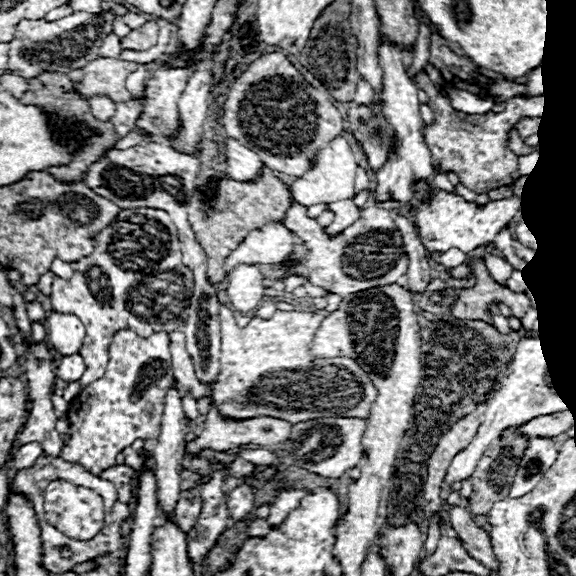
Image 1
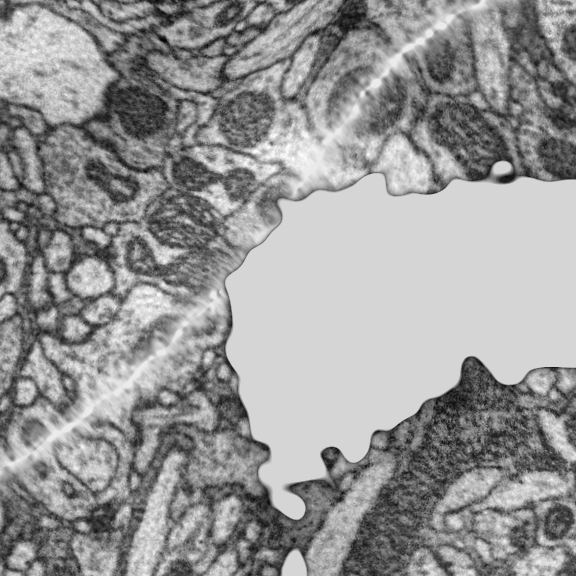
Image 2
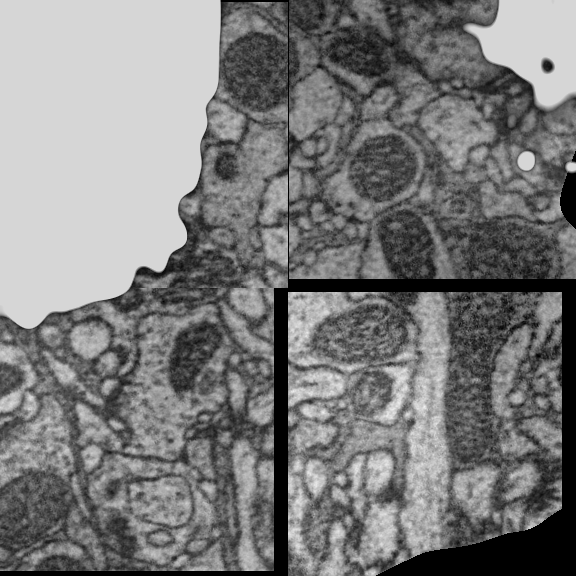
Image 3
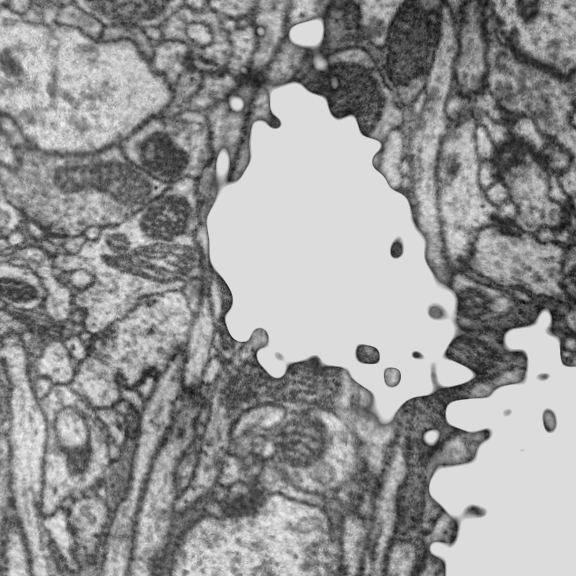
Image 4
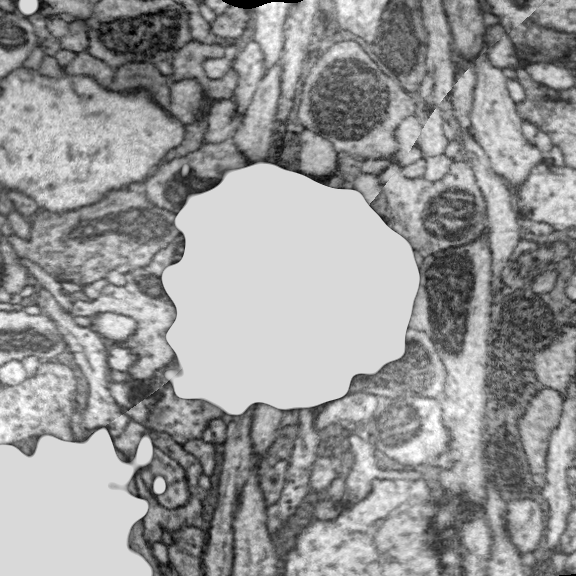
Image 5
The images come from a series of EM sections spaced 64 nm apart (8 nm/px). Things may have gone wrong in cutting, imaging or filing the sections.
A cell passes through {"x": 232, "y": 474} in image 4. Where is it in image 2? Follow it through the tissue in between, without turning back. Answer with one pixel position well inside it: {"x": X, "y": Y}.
{"x": 228, "y": 514}

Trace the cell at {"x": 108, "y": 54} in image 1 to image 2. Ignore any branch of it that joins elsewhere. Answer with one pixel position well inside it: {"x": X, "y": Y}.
{"x": 217, "y": 49}

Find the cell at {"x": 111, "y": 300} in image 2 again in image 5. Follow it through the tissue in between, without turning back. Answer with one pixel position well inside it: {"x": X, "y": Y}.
{"x": 122, "y": 357}

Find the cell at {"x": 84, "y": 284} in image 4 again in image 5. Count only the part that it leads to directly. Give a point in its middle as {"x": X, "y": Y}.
{"x": 118, "y": 326}

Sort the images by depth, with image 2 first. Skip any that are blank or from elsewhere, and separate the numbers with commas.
2, 3, 1, 5, 4

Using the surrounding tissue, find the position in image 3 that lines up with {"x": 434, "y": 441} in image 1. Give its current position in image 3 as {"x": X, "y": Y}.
{"x": 487, "y": 359}

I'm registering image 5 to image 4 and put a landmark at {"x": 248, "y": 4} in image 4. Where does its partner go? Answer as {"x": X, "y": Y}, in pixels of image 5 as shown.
{"x": 249, "y": 23}

